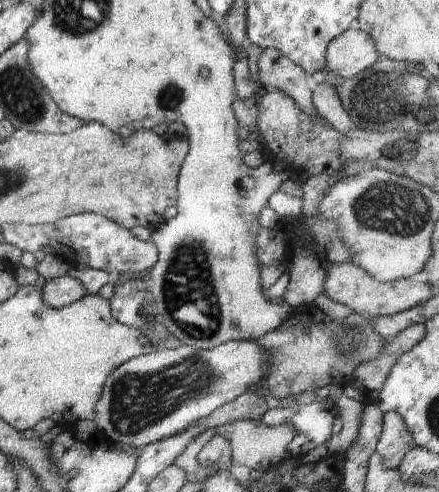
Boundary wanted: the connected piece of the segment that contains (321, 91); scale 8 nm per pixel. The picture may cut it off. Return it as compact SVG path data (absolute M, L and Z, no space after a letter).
M321 83L312 90L312 100L319 116L341 134L348 134L354 129L352 119L344 110L336 88L330 83Z

